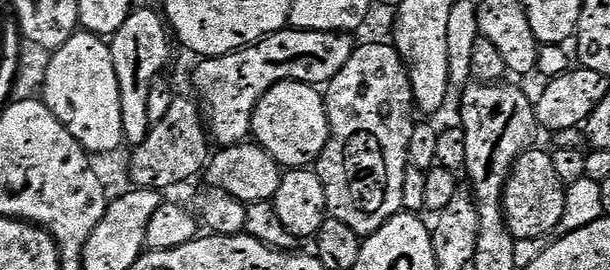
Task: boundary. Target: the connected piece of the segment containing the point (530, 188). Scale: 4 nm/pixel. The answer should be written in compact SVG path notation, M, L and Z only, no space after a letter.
M537 146L530 147L513 164L509 179L505 181L503 211L505 228L514 241L537 240L556 229L563 218L565 207L566 185L561 183L559 174L555 174L555 162L547 151L540 152Z

